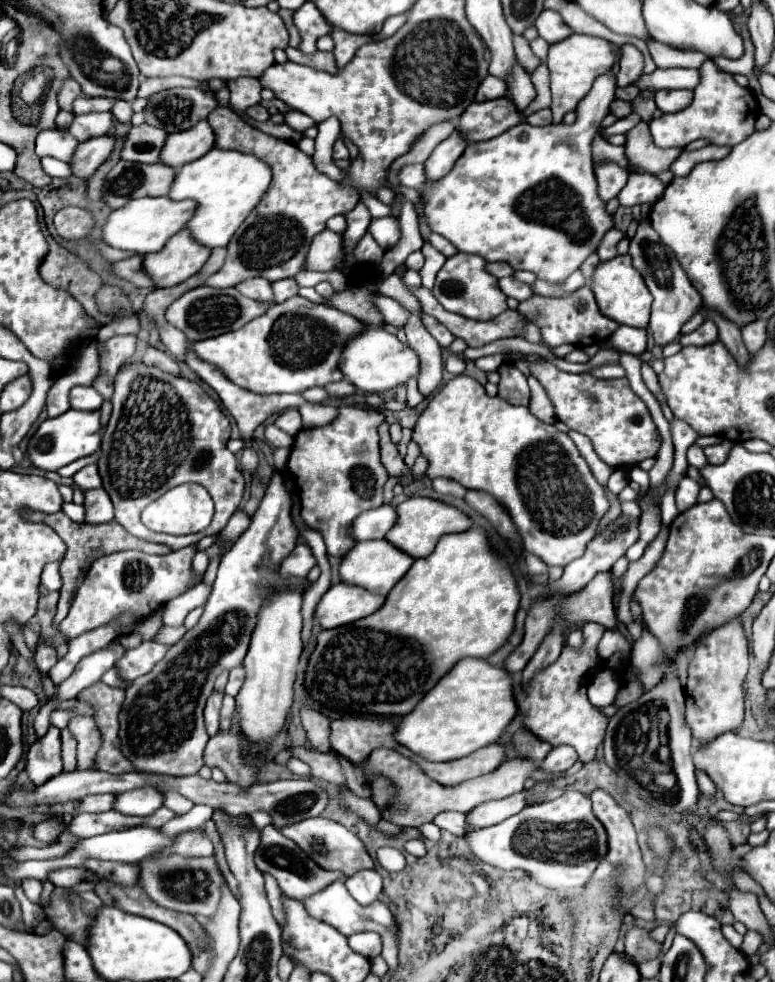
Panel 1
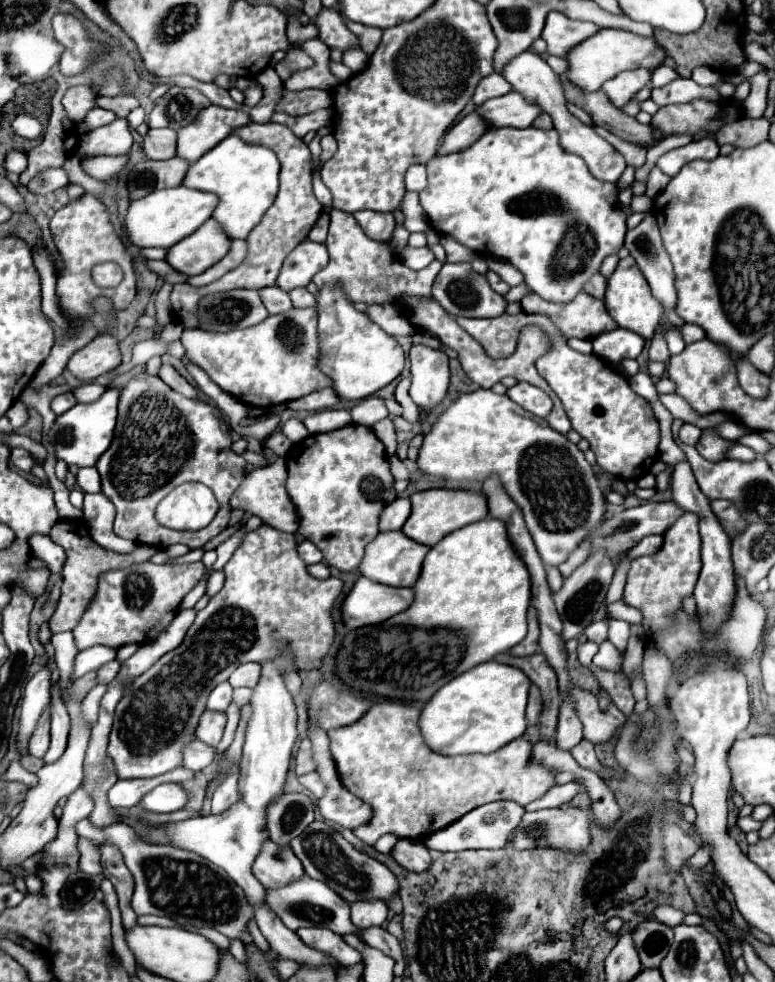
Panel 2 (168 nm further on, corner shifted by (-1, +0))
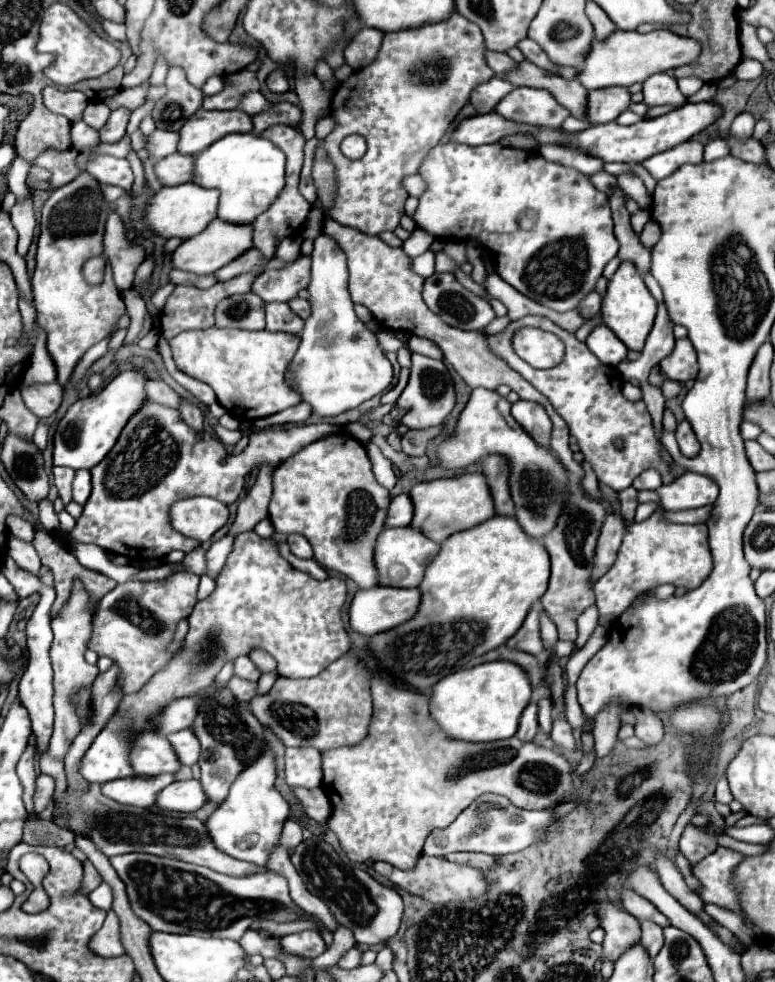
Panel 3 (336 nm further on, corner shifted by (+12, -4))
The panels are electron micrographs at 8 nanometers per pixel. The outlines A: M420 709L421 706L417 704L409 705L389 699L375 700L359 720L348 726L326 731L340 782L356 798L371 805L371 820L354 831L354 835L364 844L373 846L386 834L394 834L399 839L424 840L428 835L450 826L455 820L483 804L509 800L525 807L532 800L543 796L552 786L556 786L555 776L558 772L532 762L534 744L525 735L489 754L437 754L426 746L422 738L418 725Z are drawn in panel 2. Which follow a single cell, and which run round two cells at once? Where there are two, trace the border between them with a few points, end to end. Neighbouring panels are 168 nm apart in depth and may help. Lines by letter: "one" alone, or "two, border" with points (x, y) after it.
A: one

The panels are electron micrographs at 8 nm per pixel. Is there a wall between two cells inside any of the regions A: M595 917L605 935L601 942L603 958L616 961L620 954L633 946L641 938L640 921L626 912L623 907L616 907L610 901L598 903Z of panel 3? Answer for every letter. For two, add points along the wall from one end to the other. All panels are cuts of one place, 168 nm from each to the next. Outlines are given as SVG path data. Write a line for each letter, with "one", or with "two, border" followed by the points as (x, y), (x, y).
A: one

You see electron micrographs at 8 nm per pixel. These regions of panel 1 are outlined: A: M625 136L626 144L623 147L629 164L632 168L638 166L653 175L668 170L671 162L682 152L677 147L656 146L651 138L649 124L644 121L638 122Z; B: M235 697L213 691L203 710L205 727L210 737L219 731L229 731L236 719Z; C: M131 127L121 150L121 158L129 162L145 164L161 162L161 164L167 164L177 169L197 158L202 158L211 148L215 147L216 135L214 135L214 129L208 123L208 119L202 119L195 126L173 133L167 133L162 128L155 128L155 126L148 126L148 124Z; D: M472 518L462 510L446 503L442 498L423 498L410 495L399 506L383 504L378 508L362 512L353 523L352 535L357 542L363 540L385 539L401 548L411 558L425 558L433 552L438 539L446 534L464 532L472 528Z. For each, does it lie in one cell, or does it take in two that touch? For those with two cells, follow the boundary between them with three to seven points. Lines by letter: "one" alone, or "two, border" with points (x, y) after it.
A: one
B: two, border (224, 694), (220, 706), (219, 728), (221, 730)
C: two, border (169, 133), (160, 152), (160, 161)
D: two, border (395, 507), (397, 519), (385, 534), (385, 538)

